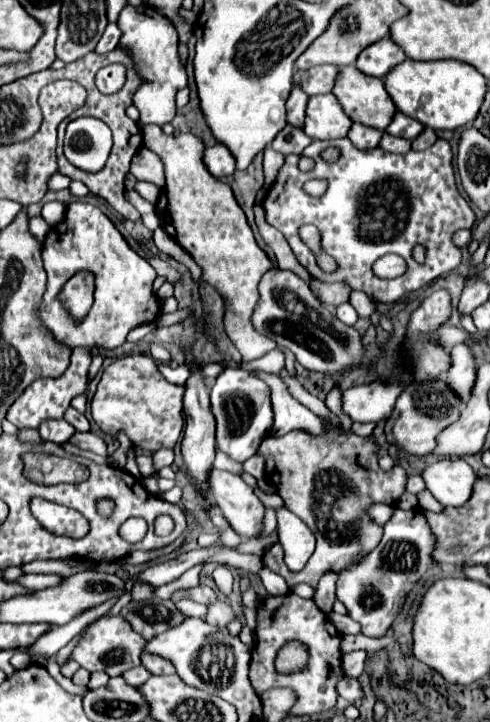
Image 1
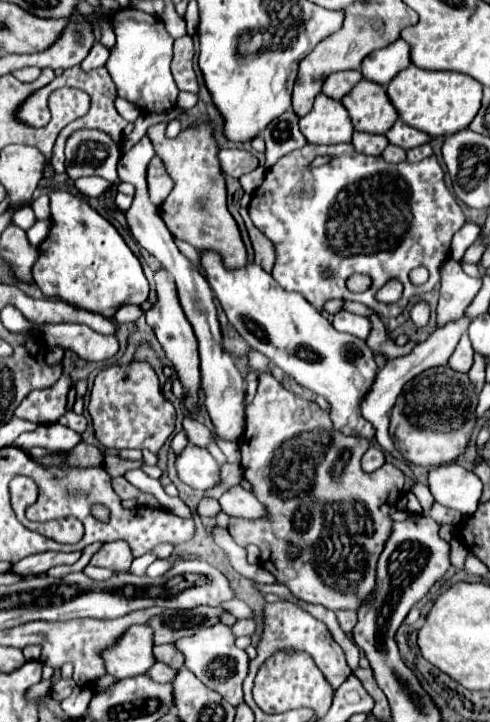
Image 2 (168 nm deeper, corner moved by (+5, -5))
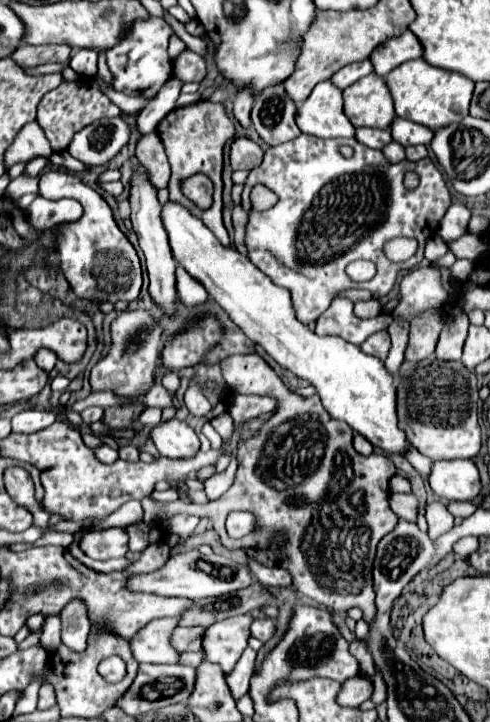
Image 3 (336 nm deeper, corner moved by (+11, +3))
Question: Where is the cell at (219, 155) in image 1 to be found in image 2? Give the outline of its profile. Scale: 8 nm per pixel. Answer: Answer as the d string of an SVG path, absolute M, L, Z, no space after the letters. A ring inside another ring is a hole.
M219 150L219 164L221 170L233 178L239 178L241 174L247 174L257 168L257 158L253 158L245 150Z

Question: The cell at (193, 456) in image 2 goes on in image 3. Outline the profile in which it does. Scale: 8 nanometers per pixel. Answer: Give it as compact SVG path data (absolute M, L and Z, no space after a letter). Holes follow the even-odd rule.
M179 418L157 424L149 436L159 454L167 458L189 458L199 450L199 438L195 430Z

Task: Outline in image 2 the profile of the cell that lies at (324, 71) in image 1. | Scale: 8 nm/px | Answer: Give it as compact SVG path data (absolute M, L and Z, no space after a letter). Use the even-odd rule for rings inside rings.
M349 70L349 72L333 72L323 80L323 88L321 92L327 94L329 98L337 98L341 100L359 80L361 80L361 72L359 70Z

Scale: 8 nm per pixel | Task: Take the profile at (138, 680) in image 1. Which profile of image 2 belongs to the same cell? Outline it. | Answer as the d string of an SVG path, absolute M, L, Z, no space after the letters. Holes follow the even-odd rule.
M155 662L155 666L151 666L151 670L147 670L147 676L155 678L155 682L167 682L169 678L173 678L173 674L175 674L175 670L173 668L169 670L169 666L161 664L161 662Z

